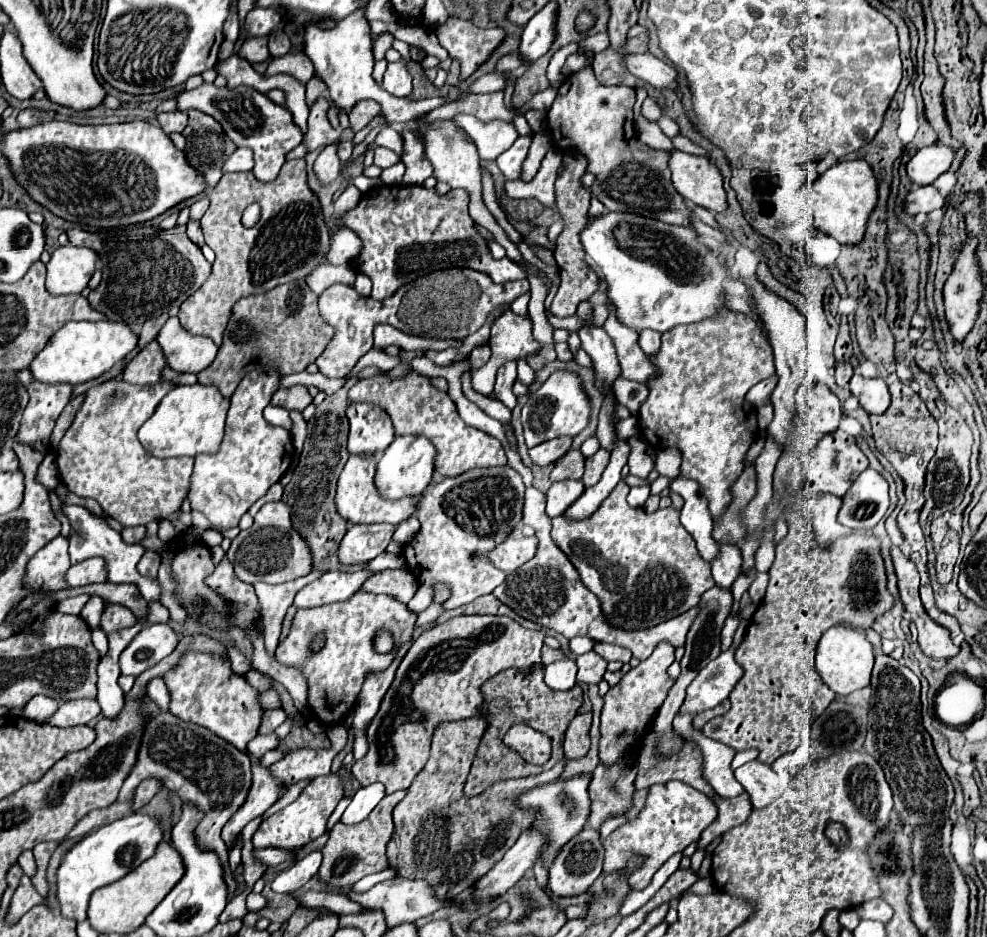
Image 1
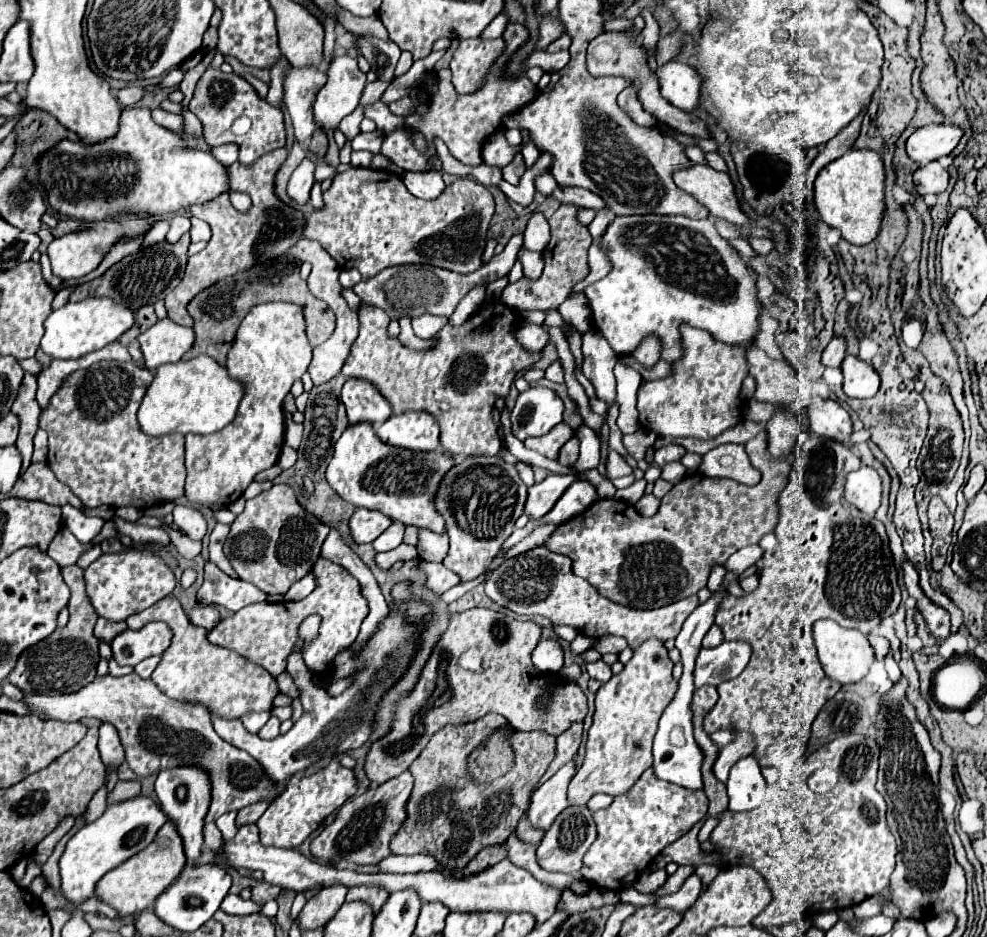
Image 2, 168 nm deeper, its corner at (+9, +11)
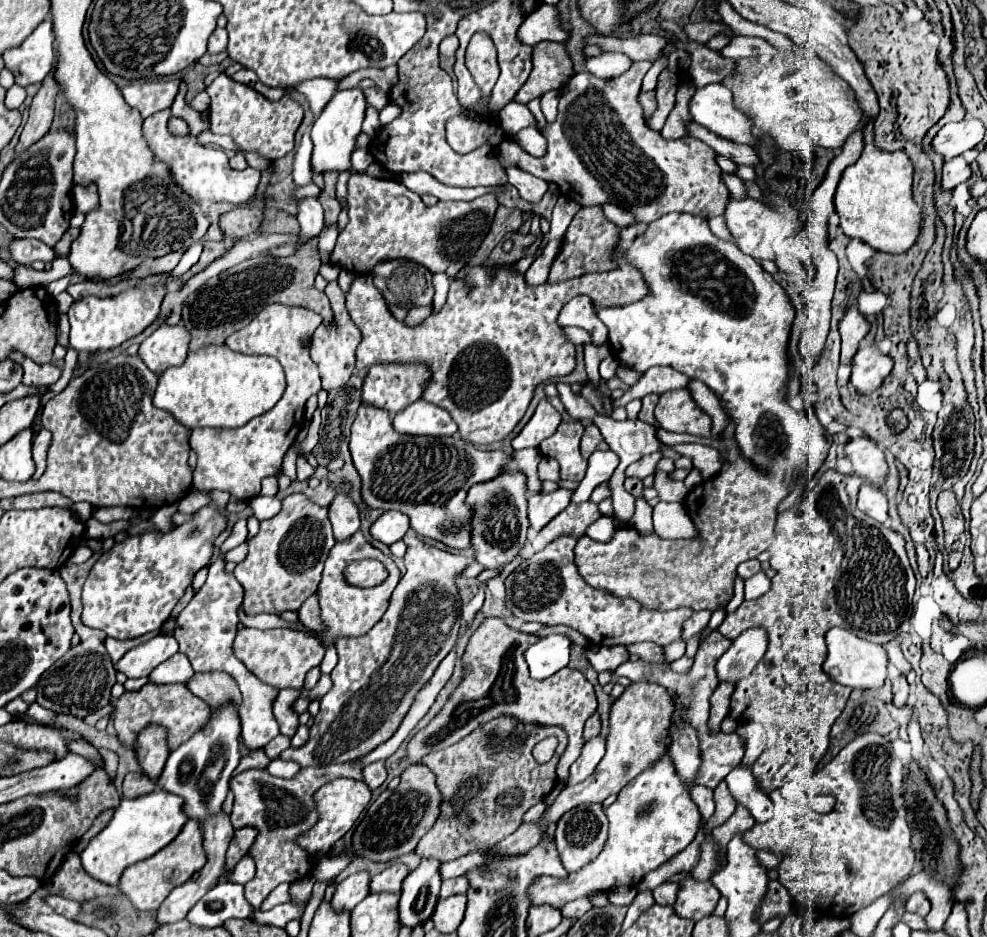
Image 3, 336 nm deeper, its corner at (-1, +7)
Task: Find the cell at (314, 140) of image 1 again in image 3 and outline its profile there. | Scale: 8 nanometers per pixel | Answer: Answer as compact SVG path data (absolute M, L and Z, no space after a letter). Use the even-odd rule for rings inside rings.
M357 149L357 153L353 153L353 169L357 173L365 173L371 163L373 163L373 157L367 149Z

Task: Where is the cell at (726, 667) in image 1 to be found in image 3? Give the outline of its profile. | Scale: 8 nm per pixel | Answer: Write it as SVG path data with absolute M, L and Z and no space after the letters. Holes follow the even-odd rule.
M753 627L743 631L731 647L717 661L717 675L721 681L737 683L741 677L749 675L767 649L767 631L761 627Z

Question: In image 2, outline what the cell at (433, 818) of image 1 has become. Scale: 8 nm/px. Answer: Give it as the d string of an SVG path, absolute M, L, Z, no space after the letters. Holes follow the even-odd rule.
M487 713L473 723L445 725L441 731L433 733L427 747L409 767L415 785L407 801L407 819L389 843L391 853L431 855L443 867L441 871L449 875L461 873L481 849L509 839L529 807L531 791L555 757L555 737L545 731L515 731L509 737L515 751L513 769L497 781L473 783L467 775L467 755L499 725L505 725L505 717Z

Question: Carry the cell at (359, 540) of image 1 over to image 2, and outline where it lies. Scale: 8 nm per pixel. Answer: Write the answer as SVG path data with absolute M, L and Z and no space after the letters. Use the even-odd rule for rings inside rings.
M355 509L351 521L349 521L349 531L355 543L371 543L375 541L393 521L377 511L369 509Z

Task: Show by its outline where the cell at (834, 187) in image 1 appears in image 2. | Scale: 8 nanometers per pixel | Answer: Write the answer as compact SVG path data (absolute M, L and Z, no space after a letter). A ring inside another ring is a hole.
M849 149L843 157L825 165L815 179L815 209L829 227L841 231L841 237L855 245L865 245L877 237L879 223L885 211L883 203L885 171L883 161L875 151Z

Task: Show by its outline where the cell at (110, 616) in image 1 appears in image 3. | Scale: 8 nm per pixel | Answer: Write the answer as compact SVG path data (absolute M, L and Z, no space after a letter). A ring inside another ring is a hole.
M152 631L143 635L143 637L129 639L129 641L119 641L119 639L111 639L111 637L107 637L107 639L105 639L105 647L107 647L107 653L109 653L109 657L113 659L113 663L117 663L127 651L147 642L158 634L159 631Z

